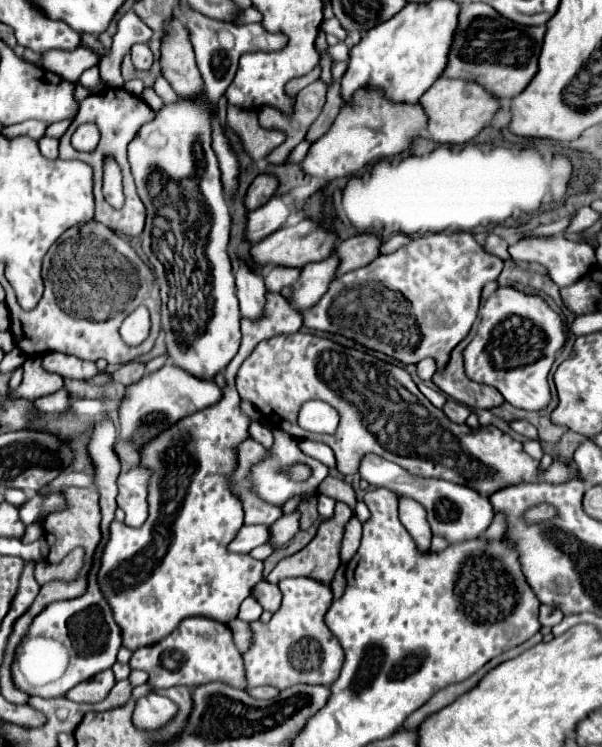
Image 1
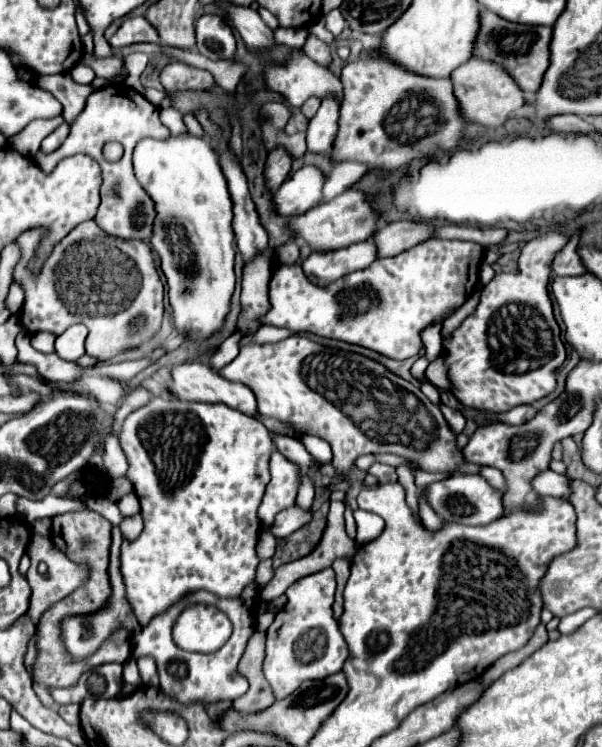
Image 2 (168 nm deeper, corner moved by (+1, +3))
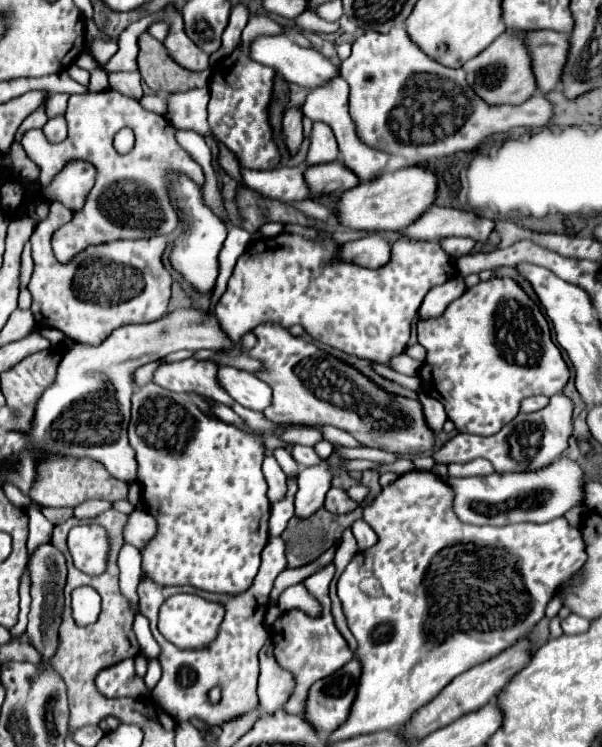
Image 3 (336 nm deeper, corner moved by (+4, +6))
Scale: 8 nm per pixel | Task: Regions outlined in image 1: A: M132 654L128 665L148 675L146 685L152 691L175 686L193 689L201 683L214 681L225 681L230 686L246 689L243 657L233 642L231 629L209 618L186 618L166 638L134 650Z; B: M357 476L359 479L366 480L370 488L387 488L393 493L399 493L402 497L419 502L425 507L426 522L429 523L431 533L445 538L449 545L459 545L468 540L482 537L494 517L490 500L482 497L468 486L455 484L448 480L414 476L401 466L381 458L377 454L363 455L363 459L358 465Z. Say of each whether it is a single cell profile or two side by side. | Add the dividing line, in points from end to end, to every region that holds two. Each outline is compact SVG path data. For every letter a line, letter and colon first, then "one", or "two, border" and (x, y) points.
A: one
B: one

